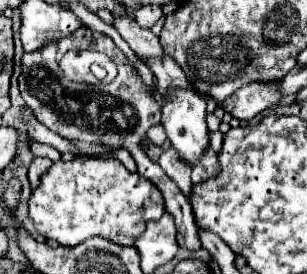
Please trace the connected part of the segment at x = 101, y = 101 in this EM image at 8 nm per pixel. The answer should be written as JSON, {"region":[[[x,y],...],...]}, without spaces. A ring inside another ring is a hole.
{"region":[[[82,26],[78,32],[72,36],[46,44],[40,52],[30,52],[22,56],[22,74],[18,78],[20,82],[20,94],[28,108],[34,112],[36,120],[48,126],[52,132],[60,134],[66,140],[76,140],[76,142],[88,142],[88,144],[98,144],[98,146],[108,146],[108,148],[126,148],[132,158],[136,160],[138,174],[146,180],[150,180],[164,196],[166,210],[176,218],[176,228],[178,228],[178,244],[186,248],[200,248],[200,238],[198,238],[198,228],[190,210],[188,200],[184,200],[184,194],[168,176],[164,176],[164,170],[152,162],[142,146],[142,140],[146,140],[148,130],[162,120],[162,110],[160,106],[152,100],[148,94],[146,86],[138,78],[134,66],[128,62],[124,52],[114,46],[114,42],[100,34],[92,32],[90,28]],[[68,50],[102,50],[106,52],[118,66],[118,76],[112,80],[112,84],[100,84],[100,86],[76,86],[70,80],[66,80],[58,68],[60,58]]]}

